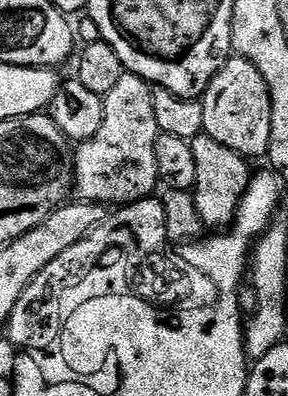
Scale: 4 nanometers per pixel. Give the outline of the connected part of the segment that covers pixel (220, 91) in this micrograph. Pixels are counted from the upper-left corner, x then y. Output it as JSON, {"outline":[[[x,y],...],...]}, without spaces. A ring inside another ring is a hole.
{"outline":[[[238,56],[228,58],[207,85],[201,101],[204,135],[246,160],[262,159],[266,155],[271,143],[271,97],[261,72],[257,72],[249,60]]]}

